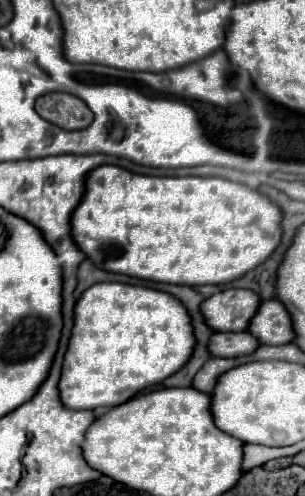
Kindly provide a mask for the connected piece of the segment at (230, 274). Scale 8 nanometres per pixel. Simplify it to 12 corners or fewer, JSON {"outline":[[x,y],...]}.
{"outline":[[88,172],[72,240],[98,268],[222,284],[280,242],[224,178]]}

